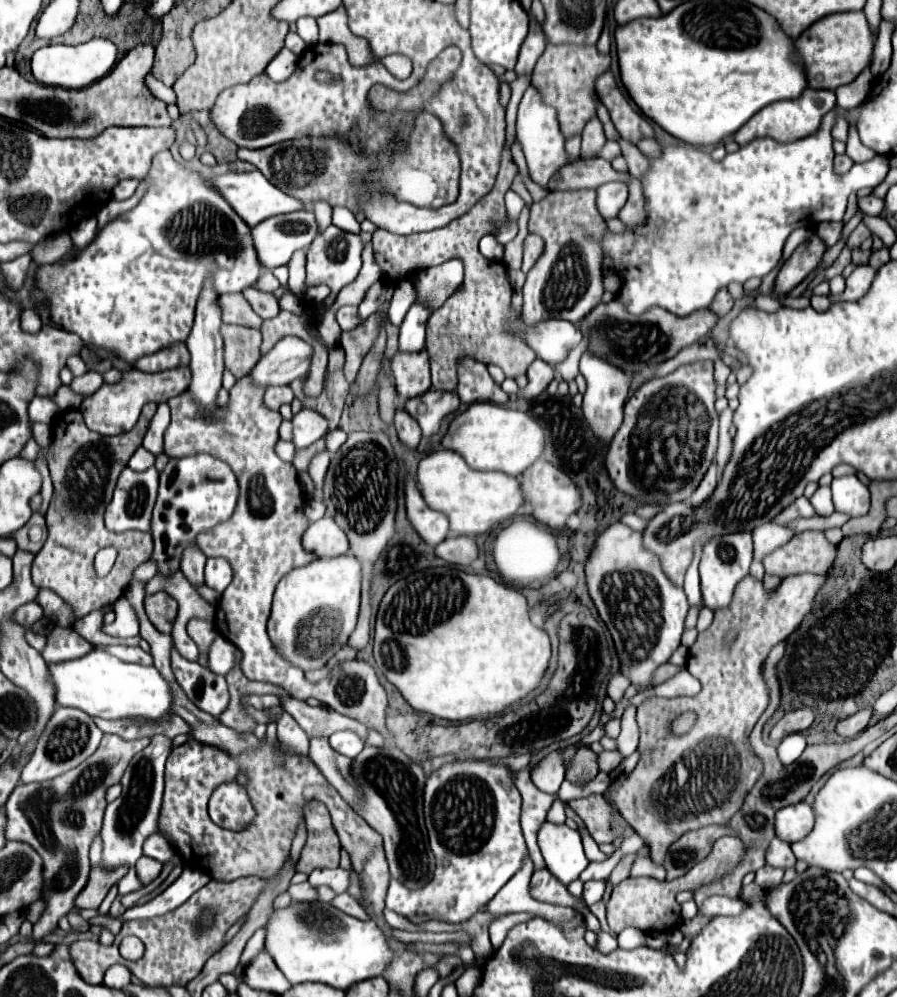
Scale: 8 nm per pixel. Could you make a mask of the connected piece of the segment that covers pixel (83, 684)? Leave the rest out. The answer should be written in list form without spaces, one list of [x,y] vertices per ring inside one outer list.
[[[91,651],[77,661],[49,665],[51,679],[55,681],[57,705],[77,707],[91,717],[101,719],[163,719],[173,713],[173,689],[169,681],[153,667],[139,663],[123,663],[103,651]]]

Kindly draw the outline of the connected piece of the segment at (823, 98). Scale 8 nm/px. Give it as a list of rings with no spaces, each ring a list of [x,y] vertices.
[[[805,89],[803,97],[799,99],[791,99],[791,101],[777,101],[771,103],[767,107],[763,107],[759,113],[755,113],[755,117],[751,117],[751,121],[747,121],[747,125],[743,125],[737,133],[735,133],[735,141],[739,145],[745,145],[751,139],[757,137],[773,137],[779,143],[789,143],[789,141],[797,141],[803,137],[813,135],[815,131],[819,131],[823,117],[833,111],[837,105],[835,93],[833,91],[815,91],[815,89]]]

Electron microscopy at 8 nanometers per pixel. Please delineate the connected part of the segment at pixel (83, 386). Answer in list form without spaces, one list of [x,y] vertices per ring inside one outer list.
[[[87,371],[85,375],[81,375],[81,377],[75,377],[75,379],[73,379],[71,389],[73,389],[77,395],[81,395],[81,397],[89,397],[89,395],[91,395],[91,393],[95,393],[101,385],[103,385],[101,375],[99,375],[99,373],[95,373],[95,371]]]

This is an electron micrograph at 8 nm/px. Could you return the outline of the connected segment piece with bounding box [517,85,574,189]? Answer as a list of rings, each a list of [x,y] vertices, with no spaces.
[[[529,85],[521,103],[519,103],[519,113],[517,113],[517,141],[523,147],[527,165],[529,165],[529,175],[531,179],[541,185],[543,189],[549,187],[551,177],[565,165],[571,164],[574,160],[565,151],[565,135],[559,129],[557,123],[557,111],[555,107],[547,105],[543,101],[543,95],[537,87]]]

